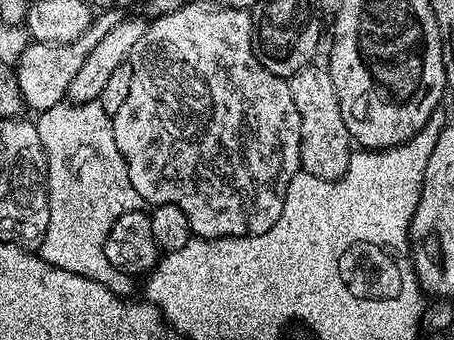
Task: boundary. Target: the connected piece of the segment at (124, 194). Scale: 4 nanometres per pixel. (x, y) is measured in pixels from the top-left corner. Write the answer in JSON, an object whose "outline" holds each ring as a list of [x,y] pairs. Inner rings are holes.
{"outline":[[[65,100],[54,108],[39,111],[35,124],[38,136],[42,140],[42,148],[46,152],[50,208],[46,236],[38,247],[40,258],[46,260],[46,264],[54,264],[54,268],[66,268],[66,272],[86,276],[86,280],[102,284],[112,294],[131,295],[130,292],[135,288],[137,279],[124,270],[114,268],[110,260],[106,260],[106,236],[110,236],[110,228],[114,228],[114,220],[118,220],[118,216],[141,209],[145,203],[142,196],[134,192],[134,184],[130,184],[130,172],[126,168],[122,152],[118,152],[110,115],[104,111],[99,100],[95,102]]]}

